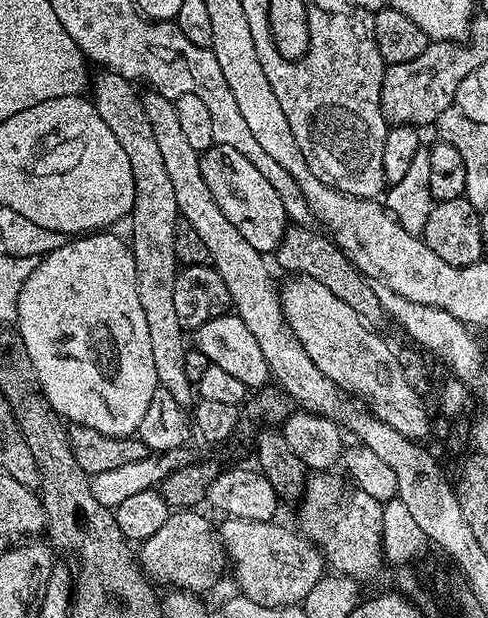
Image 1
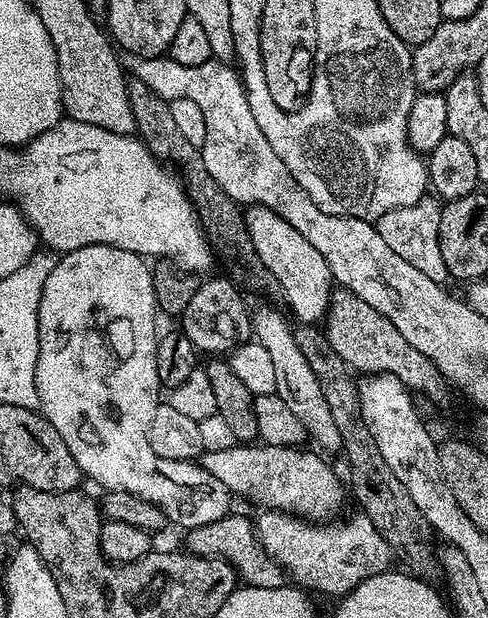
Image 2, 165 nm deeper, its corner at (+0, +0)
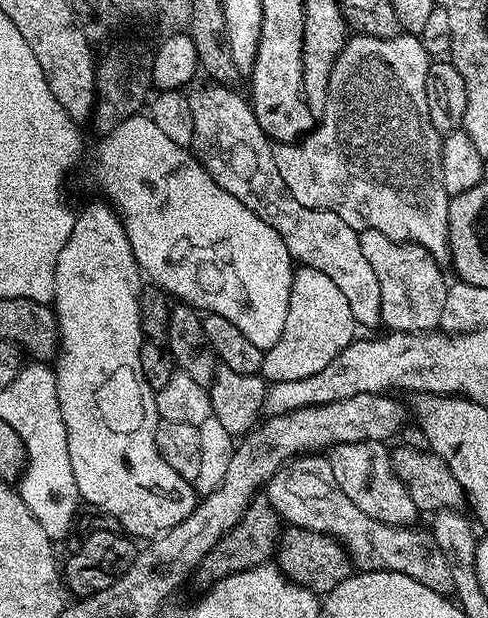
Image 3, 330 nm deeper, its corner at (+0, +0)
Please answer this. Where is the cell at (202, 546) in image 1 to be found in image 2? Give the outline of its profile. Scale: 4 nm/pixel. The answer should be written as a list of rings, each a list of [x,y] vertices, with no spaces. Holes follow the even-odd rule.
[[[229,514],[218,518],[218,522],[210,522],[206,526],[187,529],[187,551],[194,556],[217,556],[236,571],[237,577],[249,588],[282,588],[286,584],[286,573],[283,566],[274,562],[270,554],[260,544],[256,537],[256,525],[244,516]]]

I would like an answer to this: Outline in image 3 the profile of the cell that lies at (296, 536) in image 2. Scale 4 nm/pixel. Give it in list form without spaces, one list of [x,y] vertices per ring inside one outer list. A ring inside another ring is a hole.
[[[304,454],[285,464],[284,467],[277,470],[274,478],[268,481],[266,495],[285,525],[333,536],[348,552],[348,557],[352,559],[353,569],[361,572],[406,574],[406,578],[414,578],[414,582],[422,582],[422,586],[430,586],[430,590],[435,592],[445,594],[452,592],[450,566],[446,562],[442,550],[436,545],[431,531],[419,532],[419,527],[416,526],[383,524],[370,518],[370,514],[362,514],[362,510],[358,510],[358,506],[354,506],[354,502],[350,502],[350,498],[346,498],[346,494],[342,494],[342,490],[338,490],[338,482],[334,482],[334,474],[327,455]]]

